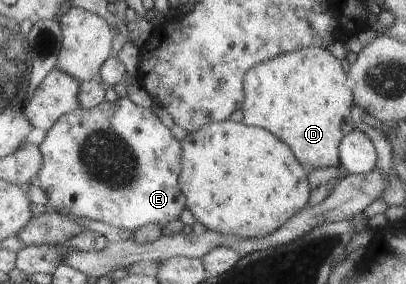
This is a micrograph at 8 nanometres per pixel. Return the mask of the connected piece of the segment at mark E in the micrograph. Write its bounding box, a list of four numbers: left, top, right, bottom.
[35,97,185,231]

